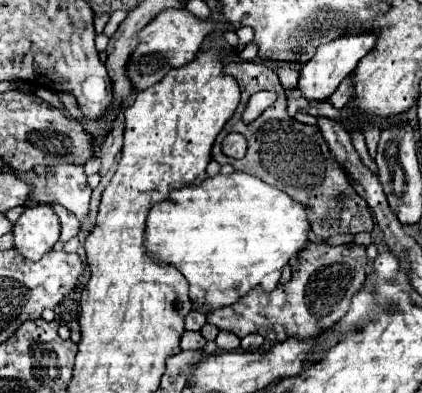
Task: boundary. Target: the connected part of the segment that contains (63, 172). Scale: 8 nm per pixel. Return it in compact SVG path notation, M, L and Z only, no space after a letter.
M52 165L50 179L38 179L34 171L16 171L18 177L26 179L34 187L34 195L30 199L38 203L50 203L50 199L58 199L68 211L72 211L80 221L88 219L88 205L90 205L90 193L92 189L86 183L86 175L82 167L74 165Z

